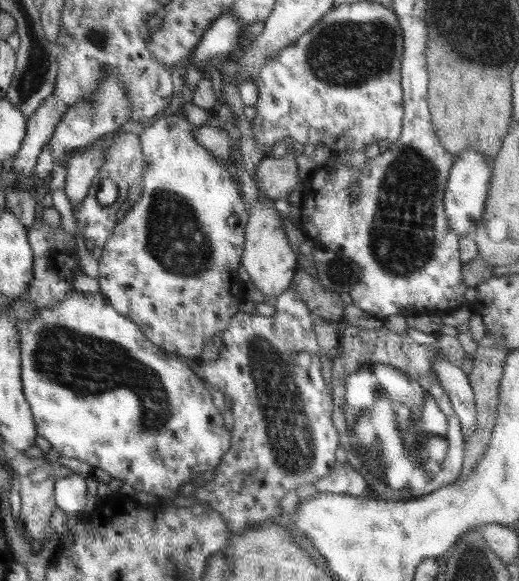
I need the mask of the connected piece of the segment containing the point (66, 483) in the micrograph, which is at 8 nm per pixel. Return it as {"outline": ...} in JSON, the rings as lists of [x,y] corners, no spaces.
{"outline":[[[70,474],[67,477],[60,476],[55,482],[55,505],[64,510],[69,517],[74,517],[86,506],[87,502],[86,478],[78,474]]]}

